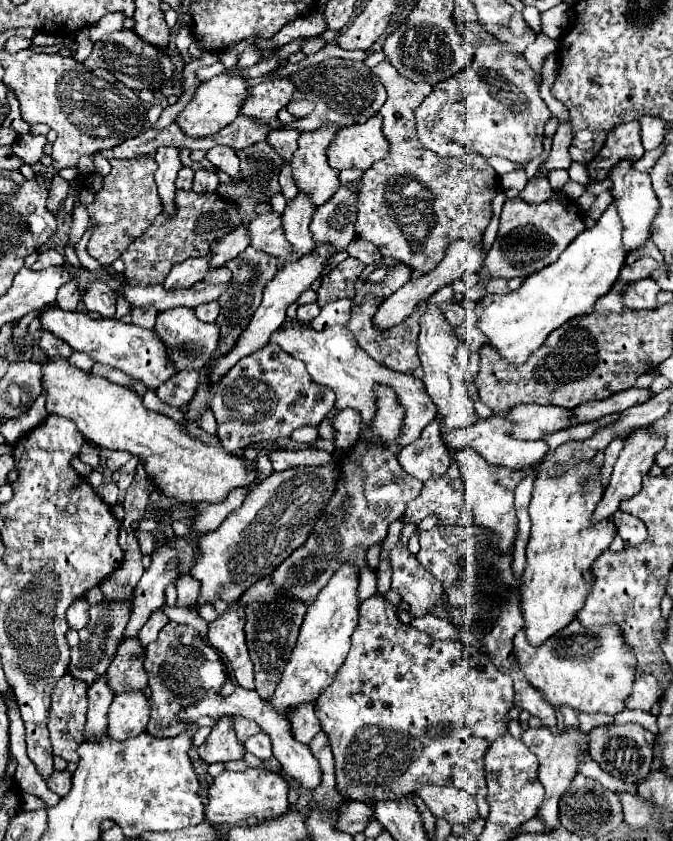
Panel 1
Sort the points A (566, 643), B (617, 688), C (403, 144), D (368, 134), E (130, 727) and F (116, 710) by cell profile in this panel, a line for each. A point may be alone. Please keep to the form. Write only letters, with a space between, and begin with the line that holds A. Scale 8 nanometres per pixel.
A B
C
D
E F

